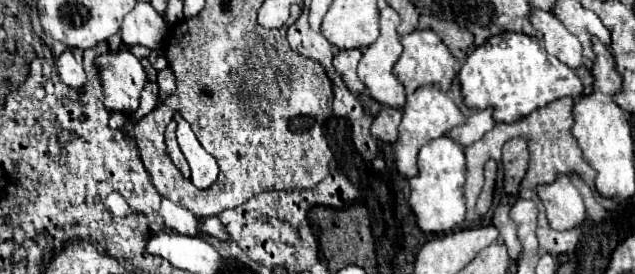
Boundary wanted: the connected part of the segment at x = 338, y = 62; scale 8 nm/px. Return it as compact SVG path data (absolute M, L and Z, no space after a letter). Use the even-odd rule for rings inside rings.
M351 49L351 51L339 51L333 59L333 65L337 69L337 73L343 77L347 89L351 89L351 93L359 95L365 91L365 85L361 83L361 79L357 77L357 65L361 61L361 51L359 49Z

